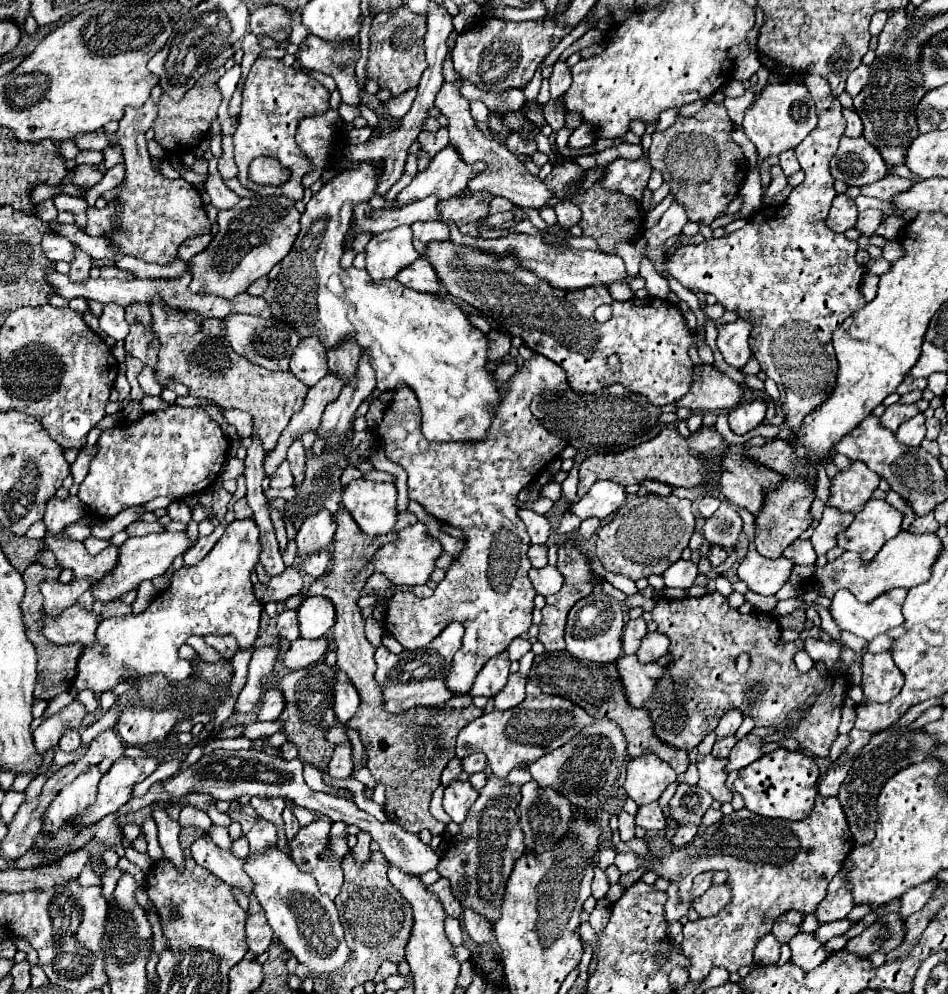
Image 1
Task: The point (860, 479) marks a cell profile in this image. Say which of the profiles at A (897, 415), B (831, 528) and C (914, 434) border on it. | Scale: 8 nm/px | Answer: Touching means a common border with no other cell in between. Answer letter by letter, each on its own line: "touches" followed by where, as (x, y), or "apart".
A: apart
B: touches (839, 510)
C: apart

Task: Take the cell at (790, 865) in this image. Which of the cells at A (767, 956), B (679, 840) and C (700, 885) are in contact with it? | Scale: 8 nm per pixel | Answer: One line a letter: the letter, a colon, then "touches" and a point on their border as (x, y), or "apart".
A: touches (756, 945)
B: touches (688, 843)
C: touches (693, 880)

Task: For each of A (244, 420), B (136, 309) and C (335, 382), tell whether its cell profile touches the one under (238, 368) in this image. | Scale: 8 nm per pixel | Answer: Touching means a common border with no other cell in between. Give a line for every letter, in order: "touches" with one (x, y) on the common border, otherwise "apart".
A: touches (246, 412)
B: touches (151, 313)
C: touches (289, 422)

